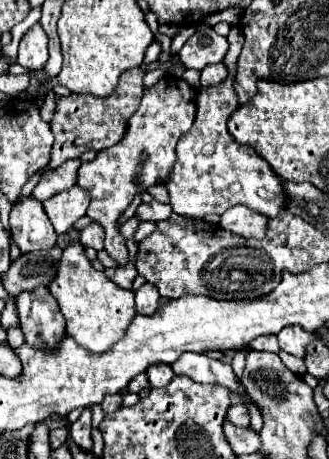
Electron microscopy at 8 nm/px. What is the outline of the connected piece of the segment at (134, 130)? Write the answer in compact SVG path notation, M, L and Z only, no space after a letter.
M165 75L161 81L145 91L139 109L129 119L127 135L123 137L123 141L119 141L115 147L109 147L107 151L99 151L95 161L83 163L79 167L77 185L91 193L87 215L105 229L105 251L119 265L127 265L129 261L125 239L119 233L117 225L119 217L137 193L167 179L167 171L171 171L171 163L175 163L175 143L179 141L179 135L191 129L193 121L195 89L179 77Z

